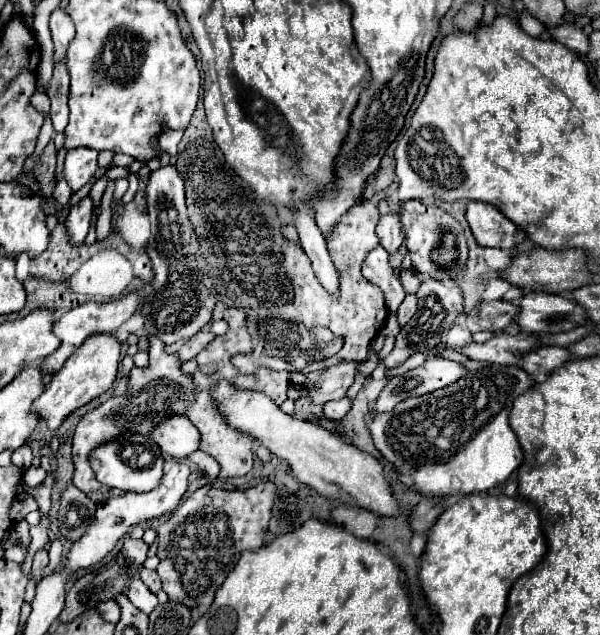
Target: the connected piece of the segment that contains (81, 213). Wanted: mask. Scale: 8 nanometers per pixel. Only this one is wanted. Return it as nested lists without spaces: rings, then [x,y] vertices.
[[[89,194],[71,206],[65,226],[75,244],[85,240],[85,236],[89,232],[89,224],[91,224],[91,214],[93,214],[93,198]]]

